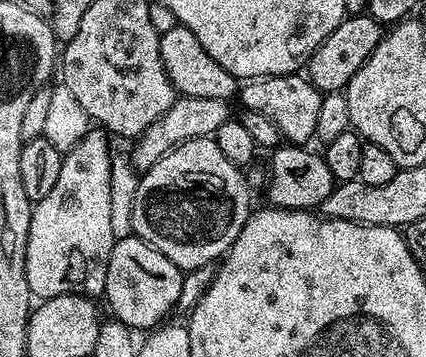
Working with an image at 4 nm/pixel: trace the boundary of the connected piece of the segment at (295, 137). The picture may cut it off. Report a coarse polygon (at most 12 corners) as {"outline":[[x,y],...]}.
{"outline":[[302,73],[251,79],[243,108],[290,145],[314,139],[323,92]]}

